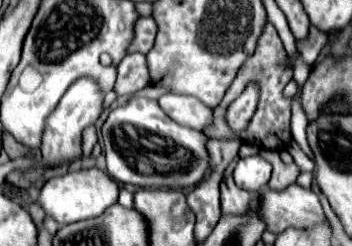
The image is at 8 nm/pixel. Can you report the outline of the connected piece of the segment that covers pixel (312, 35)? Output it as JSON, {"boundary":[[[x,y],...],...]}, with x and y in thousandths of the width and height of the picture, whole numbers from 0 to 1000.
{"boundary":[[[881,102],[875,150],[869,159],[841,159],[841,207],[869,264],[886,264],[898,248],[898,232],[909,224],[915,191],[926,183],[926,167],[932,167],[932,142],[920,126],[909,126],[903,110]]]}

